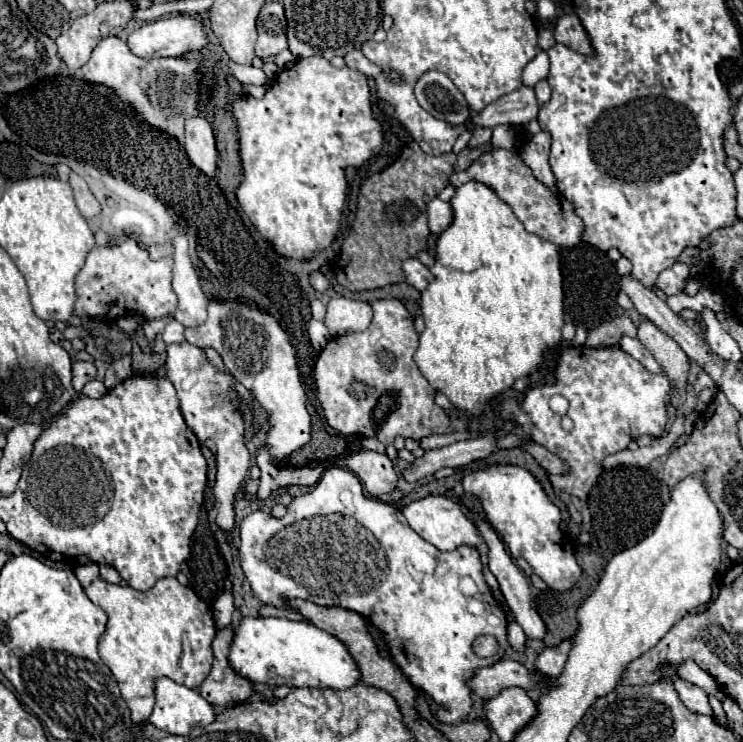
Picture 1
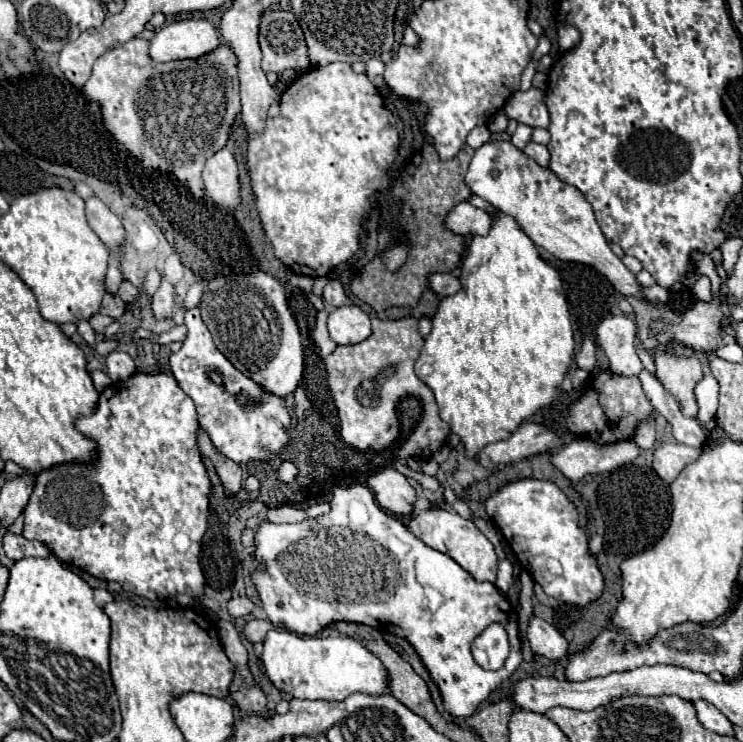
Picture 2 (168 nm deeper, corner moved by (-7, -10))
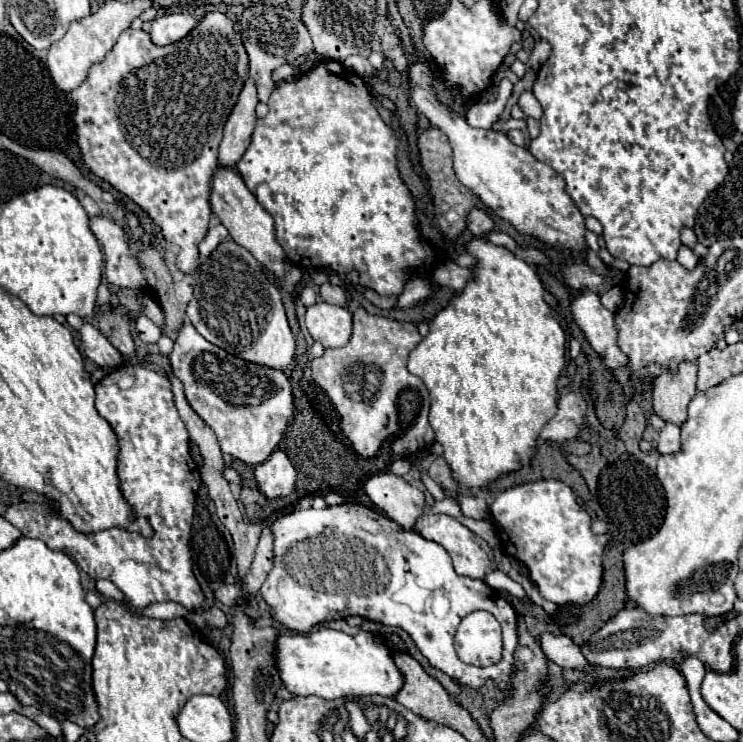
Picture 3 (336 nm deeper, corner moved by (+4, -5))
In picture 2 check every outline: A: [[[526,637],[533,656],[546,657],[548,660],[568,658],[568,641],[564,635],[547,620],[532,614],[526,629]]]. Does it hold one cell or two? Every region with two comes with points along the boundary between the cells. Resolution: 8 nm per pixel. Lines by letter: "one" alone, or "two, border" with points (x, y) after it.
A: one

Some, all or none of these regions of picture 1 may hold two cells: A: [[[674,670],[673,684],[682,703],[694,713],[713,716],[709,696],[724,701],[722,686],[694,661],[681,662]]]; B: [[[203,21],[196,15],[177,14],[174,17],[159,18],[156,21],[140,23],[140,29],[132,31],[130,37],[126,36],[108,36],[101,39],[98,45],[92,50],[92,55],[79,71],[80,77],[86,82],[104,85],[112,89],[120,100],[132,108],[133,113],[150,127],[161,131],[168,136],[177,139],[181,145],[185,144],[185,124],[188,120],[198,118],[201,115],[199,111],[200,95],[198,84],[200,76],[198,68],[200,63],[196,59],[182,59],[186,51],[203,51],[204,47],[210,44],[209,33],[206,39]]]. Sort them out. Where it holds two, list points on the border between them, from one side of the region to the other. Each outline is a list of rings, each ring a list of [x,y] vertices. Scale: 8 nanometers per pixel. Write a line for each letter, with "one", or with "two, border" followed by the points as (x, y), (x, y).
A: two, border (674, 678), (683, 678), (696, 684), (708, 696)
B: two, border (125, 38), (127, 46), (138, 56), (144, 58), (177, 56), (180, 58)

